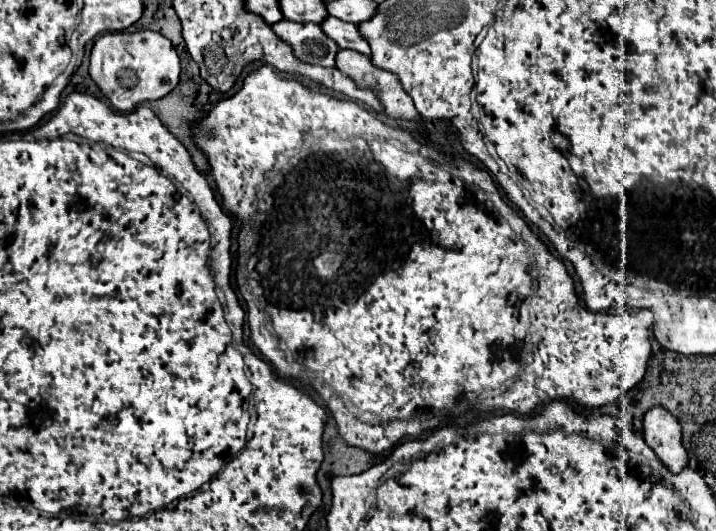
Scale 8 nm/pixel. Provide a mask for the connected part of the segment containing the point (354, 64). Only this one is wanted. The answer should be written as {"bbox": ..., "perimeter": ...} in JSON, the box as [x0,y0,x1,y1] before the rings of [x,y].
{"bbox":[335,50,419,120],"perimeter":[[[339,50],[335,68],[349,76],[359,88],[375,92],[375,96],[381,100],[385,108],[385,114],[389,114],[391,118],[415,120],[419,116],[409,94],[403,92],[397,76],[391,76],[389,72],[375,68],[365,54]]]}

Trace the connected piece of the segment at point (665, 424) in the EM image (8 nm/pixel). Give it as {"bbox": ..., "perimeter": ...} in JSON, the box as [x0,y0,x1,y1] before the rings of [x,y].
{"bbox":[643,406,689,472],"perimeter":[[[655,406],[643,418],[643,438],[647,446],[661,458],[661,462],[673,472],[681,472],[689,464],[687,450],[683,448],[681,424],[665,408]]]}

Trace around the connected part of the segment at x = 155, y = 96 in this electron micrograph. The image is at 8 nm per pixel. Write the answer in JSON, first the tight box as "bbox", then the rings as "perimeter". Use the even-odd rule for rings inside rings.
{"bbox":[89,30,179,112],"perimeter":[[[139,30],[133,34],[111,32],[103,34],[91,50],[89,76],[99,86],[101,94],[119,112],[131,112],[143,102],[153,102],[169,94],[179,82],[179,56],[169,38],[159,32]]]}

